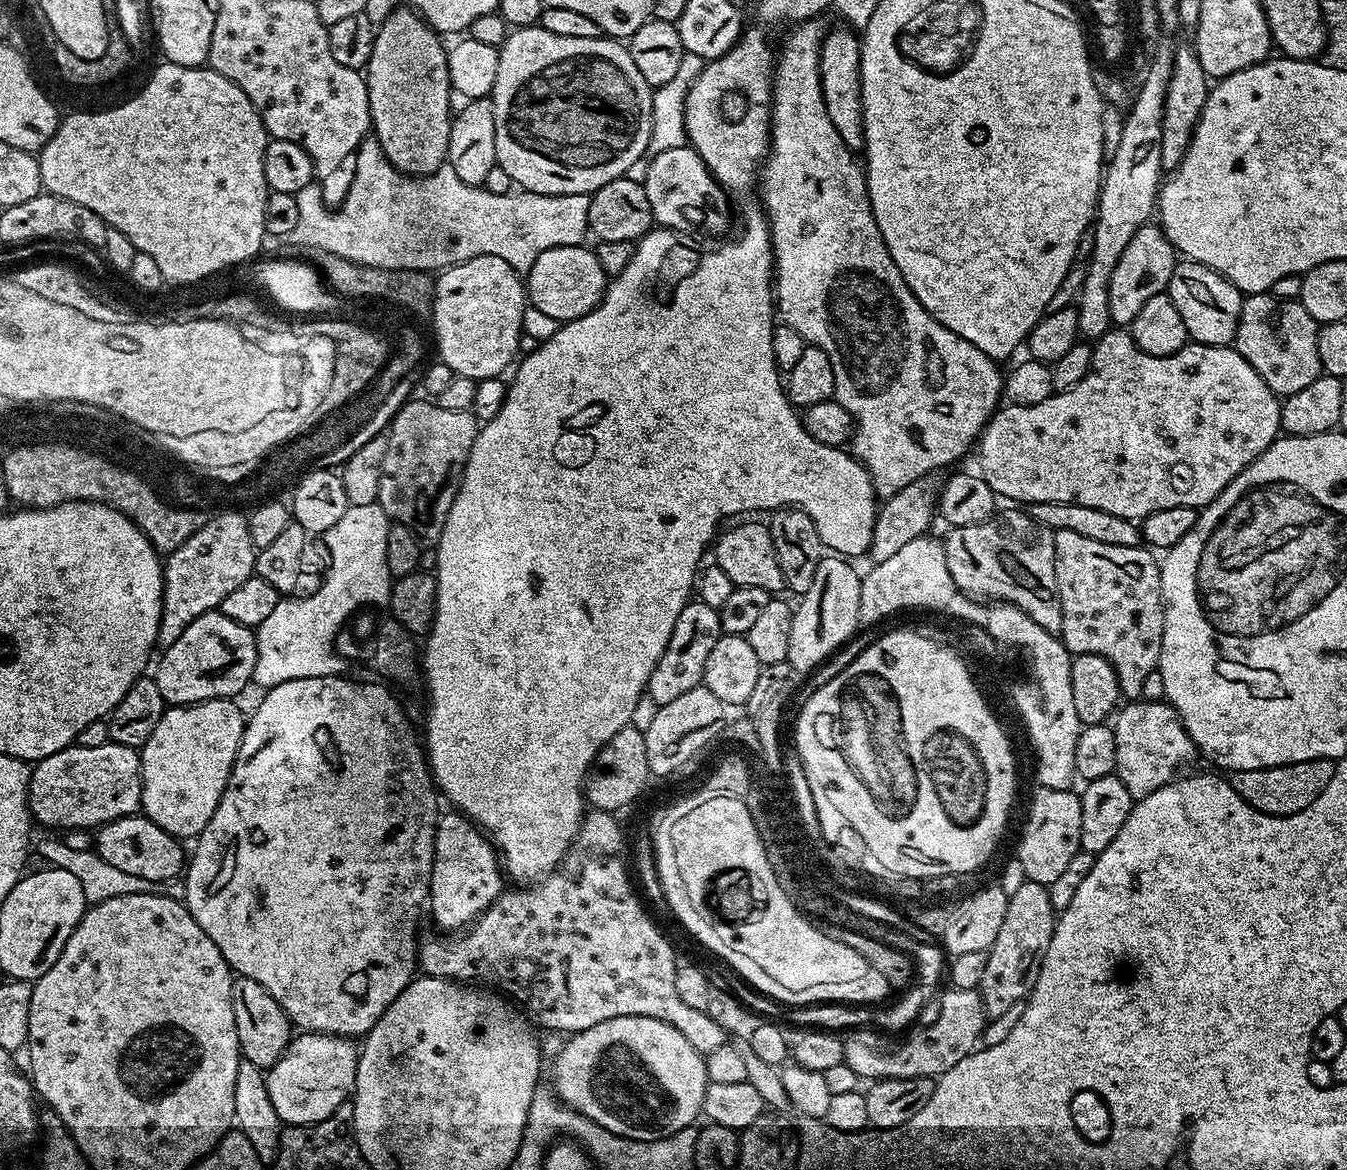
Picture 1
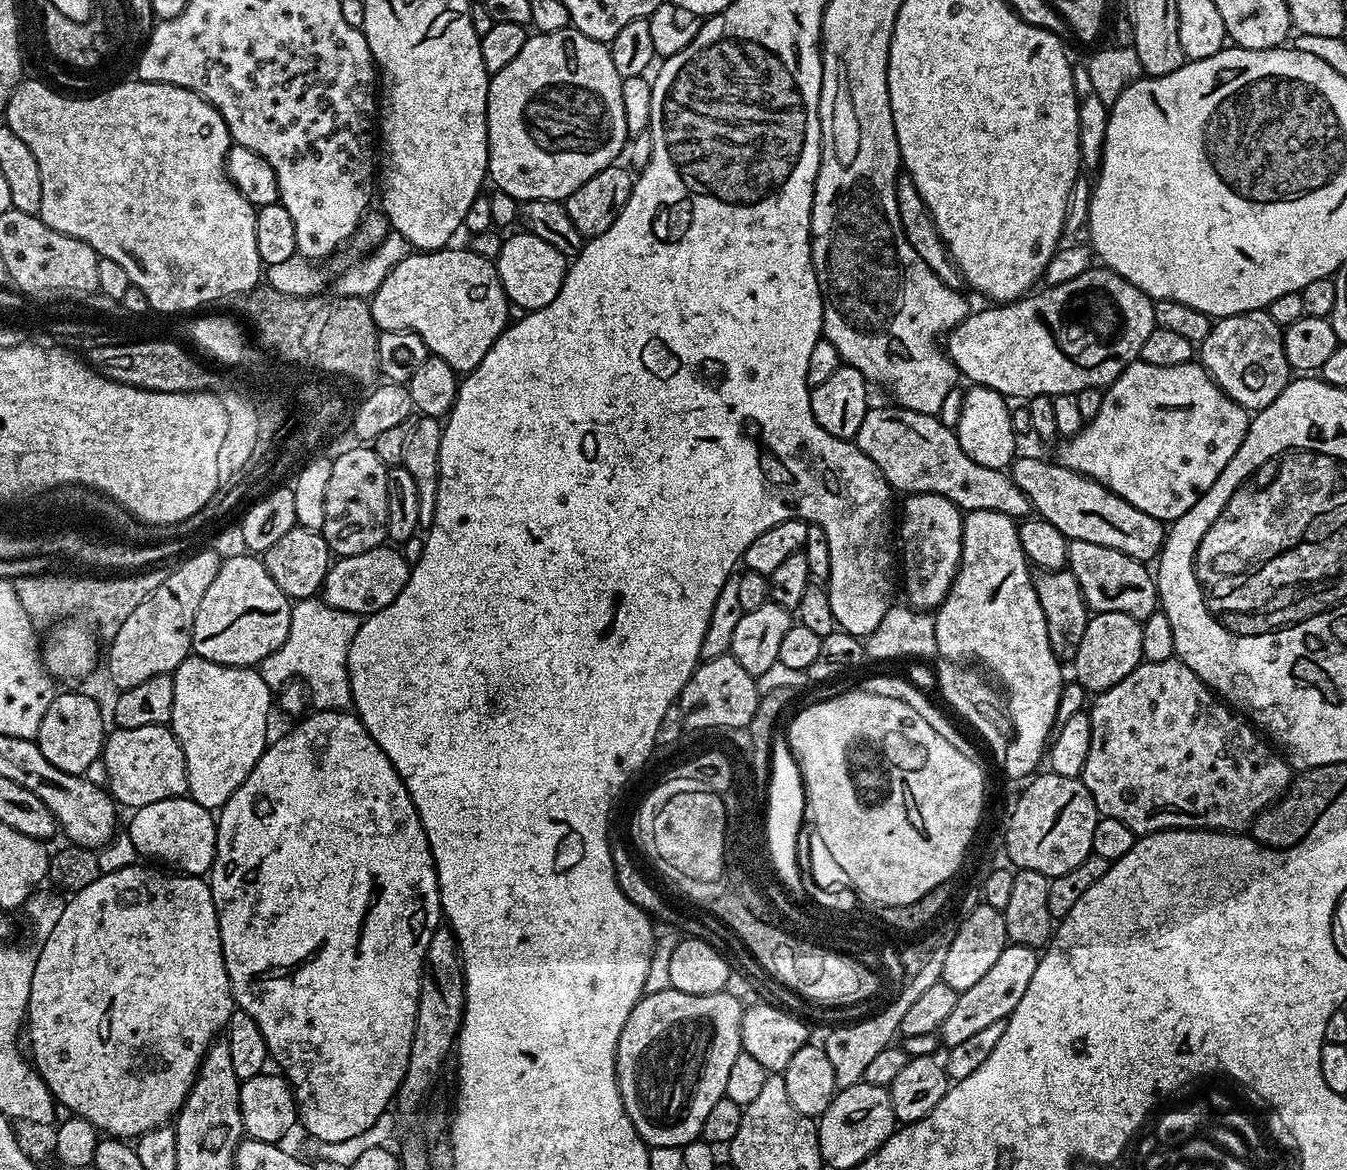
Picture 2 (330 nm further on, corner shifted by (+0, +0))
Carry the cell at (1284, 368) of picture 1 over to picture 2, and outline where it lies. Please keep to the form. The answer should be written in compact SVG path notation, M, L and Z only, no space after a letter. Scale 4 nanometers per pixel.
M1267 310L1219 317L1198 346L1198 360L1231 400L1249 410L1270 406L1290 379L1283 331Z

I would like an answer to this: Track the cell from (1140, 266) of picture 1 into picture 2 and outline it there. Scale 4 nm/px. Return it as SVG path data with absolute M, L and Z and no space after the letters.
M1090 267L1082 274L1078 274L1078 278L1070 278L1070 282L1054 284L1045 287L1043 290L1045 292L1038 290L1033 294L1025 295L1015 301L988 306L992 308L984 308L981 312L973 311L959 326L947 333L946 340L948 340L948 348L946 344L946 355L963 379L965 376L968 382L971 382L973 385L992 388L1005 398L1012 400L1014 398L1029 400L1036 396L1047 395L1075 395L1084 389L1105 388L1120 376L1127 363L1131 363L1139 357L1142 345L1146 342L1147 335L1151 333L1152 329L1156 328L1156 319L1154 318L1153 310L1154 302L1152 298L1146 295L1144 291L1138 290L1138 286L1126 282L1126 278L1122 278L1116 272L1112 272L1106 267Z

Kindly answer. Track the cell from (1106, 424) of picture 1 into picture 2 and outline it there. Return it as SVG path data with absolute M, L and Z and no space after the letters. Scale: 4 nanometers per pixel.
M1143 362L1127 363L1112 384L1103 389L1104 397L1098 414L1085 423L1078 434L1067 437L1060 448L1058 462L1064 468L1081 472L1118 494L1130 506L1162 522L1178 519L1226 470L1226 462L1238 454L1238 446L1248 433L1249 409L1231 400L1216 385L1203 364L1150 366Z

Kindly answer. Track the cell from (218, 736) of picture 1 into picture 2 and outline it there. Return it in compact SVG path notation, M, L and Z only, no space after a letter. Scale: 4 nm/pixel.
M189 654L171 673L174 682L174 710L170 725L176 740L182 746L182 754L186 762L186 778L188 779L187 795L198 806L209 810L219 810L224 803L246 782L250 770L258 762L258 758L268 747L268 715L274 712L274 692L266 686L255 667L235 668L218 662L210 662L206 658Z

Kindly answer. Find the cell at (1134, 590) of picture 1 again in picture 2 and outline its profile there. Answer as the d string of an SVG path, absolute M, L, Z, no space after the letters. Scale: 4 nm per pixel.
M1068 541L1067 571L1078 578L1084 600L1093 613L1117 612L1130 614L1143 622L1158 608L1158 593L1153 573L1147 563L1130 558L1110 546L1098 546L1094 542Z

